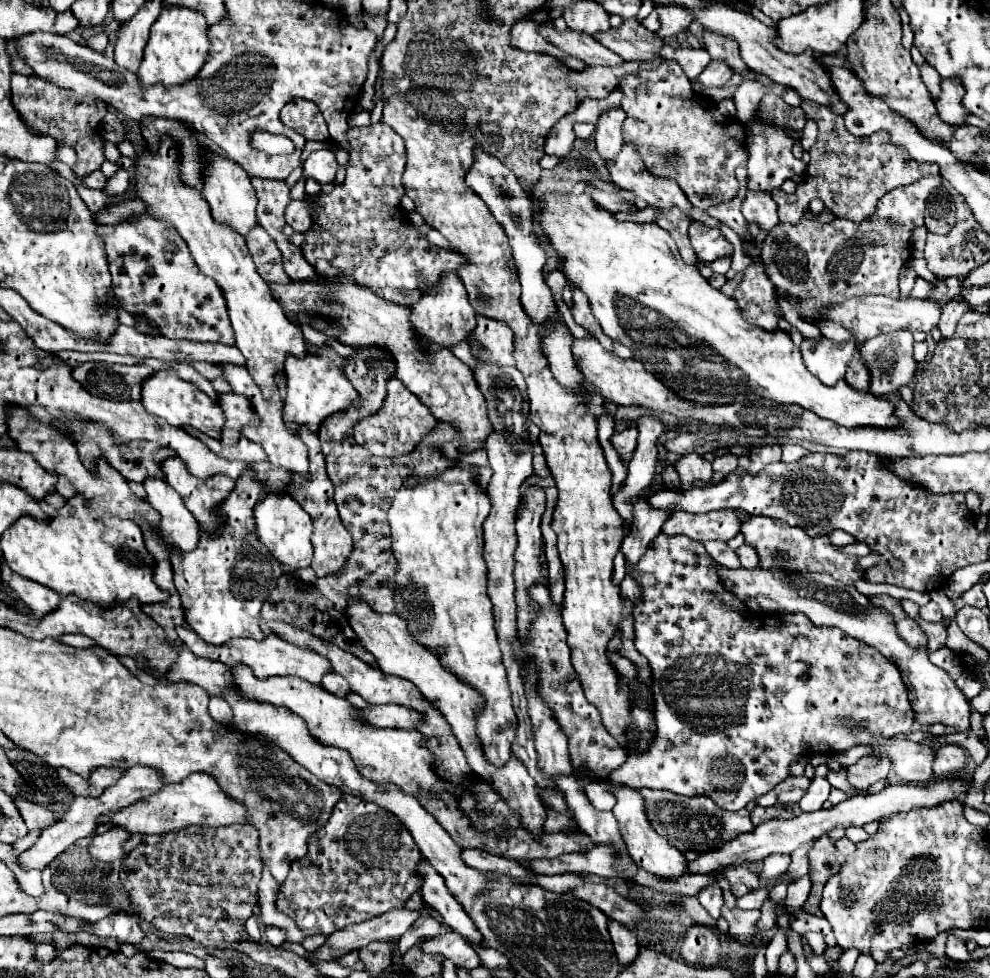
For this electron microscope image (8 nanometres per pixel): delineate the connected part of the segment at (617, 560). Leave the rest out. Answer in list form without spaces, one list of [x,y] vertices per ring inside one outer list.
[[[619,549],[615,558],[614,558],[614,572],[613,572],[613,580],[614,583],[620,584],[626,575],[626,568],[625,568],[625,560],[624,554]]]

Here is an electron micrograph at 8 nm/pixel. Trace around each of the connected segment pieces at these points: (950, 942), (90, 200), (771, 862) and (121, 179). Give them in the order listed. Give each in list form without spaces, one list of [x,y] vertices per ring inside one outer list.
[[[950,934],[946,940],[946,954],[952,960],[968,960],[968,948],[966,948],[964,940],[956,938],[954,934]]]
[[[78,186],[78,194],[82,196],[86,206],[90,206],[90,212],[94,212],[94,214],[112,202],[112,198],[106,196],[104,192],[100,192],[100,190],[88,190],[86,186]]]
[[[774,853],[763,861],[763,869],[760,873],[760,880],[772,880],[780,874],[786,872],[791,863],[789,854]]]
[[[118,168],[118,172],[112,178],[108,178],[104,192],[110,196],[118,196],[118,194],[124,194],[128,186],[130,186],[130,174],[124,168]]]

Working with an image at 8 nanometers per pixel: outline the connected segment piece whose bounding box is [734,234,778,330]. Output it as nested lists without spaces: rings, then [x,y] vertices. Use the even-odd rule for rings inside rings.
[[[750,234],[742,238],[742,250],[748,258],[752,258],[752,264],[744,270],[744,278],[734,290],[734,300],[740,304],[742,316],[748,322],[764,330],[774,330],[778,326],[778,302],[774,298],[774,284],[764,272],[760,248]]]

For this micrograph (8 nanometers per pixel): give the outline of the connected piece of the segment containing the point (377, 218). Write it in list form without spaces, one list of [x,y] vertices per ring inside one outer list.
[[[382,122],[350,128],[346,138],[350,152],[346,178],[328,194],[320,192],[316,200],[306,198],[312,206],[314,220],[310,230],[304,232],[306,242],[300,248],[318,274],[352,274],[362,286],[370,286],[378,296],[410,308],[422,296],[420,282],[424,282],[424,286],[436,284],[442,274],[456,272],[466,260],[460,254],[430,244],[402,212],[404,140]]]

